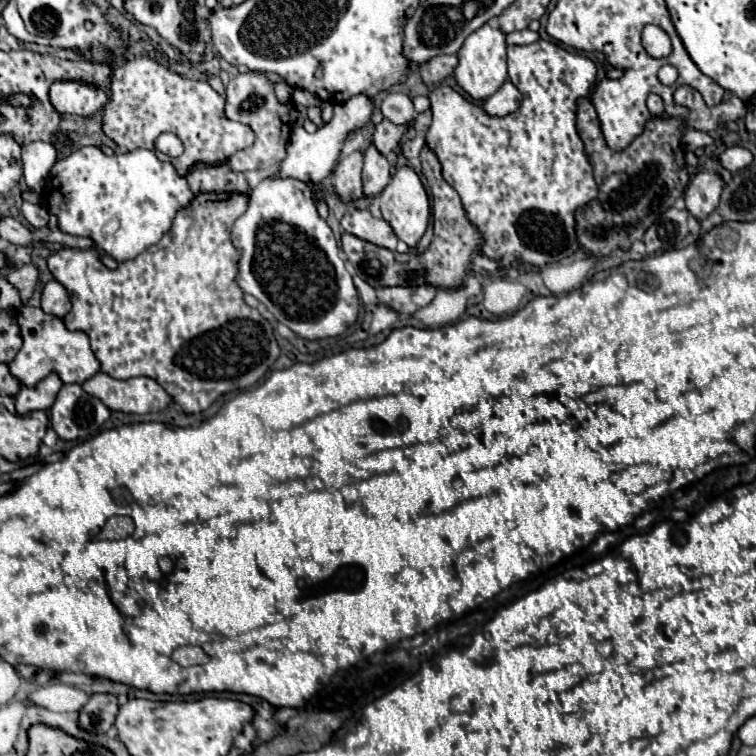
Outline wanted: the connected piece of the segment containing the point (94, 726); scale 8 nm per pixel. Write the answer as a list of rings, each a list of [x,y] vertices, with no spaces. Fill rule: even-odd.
[[[96,693],[80,711],[80,725],[92,733],[106,733],[118,713],[118,699],[112,693]]]

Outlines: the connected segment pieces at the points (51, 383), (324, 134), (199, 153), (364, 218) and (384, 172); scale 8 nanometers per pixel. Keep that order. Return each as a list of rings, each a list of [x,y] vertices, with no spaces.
[[[50,373],[44,377],[36,387],[22,387],[22,391],[16,395],[16,411],[20,415],[44,409],[48,411],[64,383],[56,373]]]
[[[352,95],[352,99],[346,99],[344,103],[334,105],[332,119],[326,121],[322,127],[318,127],[318,131],[308,133],[308,131],[304,131],[304,127],[294,127],[294,131],[290,135],[290,143],[288,143],[288,155],[282,161],[276,175],[294,177],[294,179],[300,179],[304,183],[310,181],[314,185],[322,183],[332,173],[332,169],[340,157],[340,151],[344,147],[344,141],[350,137],[350,133],[354,133],[356,129],[364,127],[370,121],[374,109],[376,109],[376,103],[372,97]]]
[[[150,57],[132,59],[114,67],[108,91],[96,89],[88,83],[58,81],[50,87],[50,101],[60,113],[72,115],[92,115],[96,109],[104,107],[104,133],[128,151],[154,147],[156,137],[166,131],[178,135],[184,143],[184,153],[180,157],[162,155],[162,159],[170,161],[182,175],[186,175],[196,161],[210,165],[222,163],[254,141],[254,133],[248,125],[224,119],[224,97],[220,97],[208,83],[180,77]]]
[[[354,209],[348,211],[342,217],[342,227],[346,233],[352,233],[364,241],[370,241],[378,247],[386,247],[390,251],[396,251],[398,245],[398,237],[394,235],[392,227],[384,221],[374,217],[370,211],[366,209]]]
[[[374,143],[368,145],[364,151],[364,169],[362,169],[362,183],[364,195],[378,195],[390,181],[390,163],[380,151],[376,151]]]

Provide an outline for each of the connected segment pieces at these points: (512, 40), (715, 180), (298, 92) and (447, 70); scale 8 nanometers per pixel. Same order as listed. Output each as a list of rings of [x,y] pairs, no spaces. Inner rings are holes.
[[[524,29],[524,31],[514,31],[506,37],[508,45],[528,45],[528,43],[534,43],[540,39],[540,33],[536,31],[530,31],[530,29]]]
[[[702,171],[690,181],[690,185],[684,191],[686,209],[696,219],[704,219],[716,209],[720,193],[722,193],[722,177],[718,173]]]
[[[295,89],[292,93],[292,101],[295,104],[300,104],[305,107],[316,105],[319,99],[310,92],[303,89]]]
[[[440,55],[420,67],[420,77],[428,87],[436,87],[454,73],[456,63],[458,63],[456,55]]]

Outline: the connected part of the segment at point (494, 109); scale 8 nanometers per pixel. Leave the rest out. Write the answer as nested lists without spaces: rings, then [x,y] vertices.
[[[506,79],[504,85],[484,101],[484,109],[494,117],[506,117],[520,107],[520,101],[522,101],[520,91],[514,87],[510,79]]]

